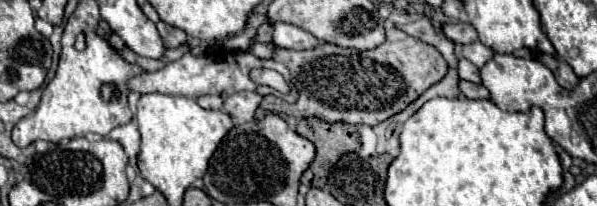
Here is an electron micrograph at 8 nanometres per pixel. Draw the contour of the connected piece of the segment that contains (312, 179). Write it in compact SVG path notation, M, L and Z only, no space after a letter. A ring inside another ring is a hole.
M299 119L295 127L303 137L311 139L317 147L317 155L309 169L303 173L301 183L307 187L323 187L327 175L337 159L345 153L357 153L361 149L361 137L355 125L349 123L325 123L319 119Z

